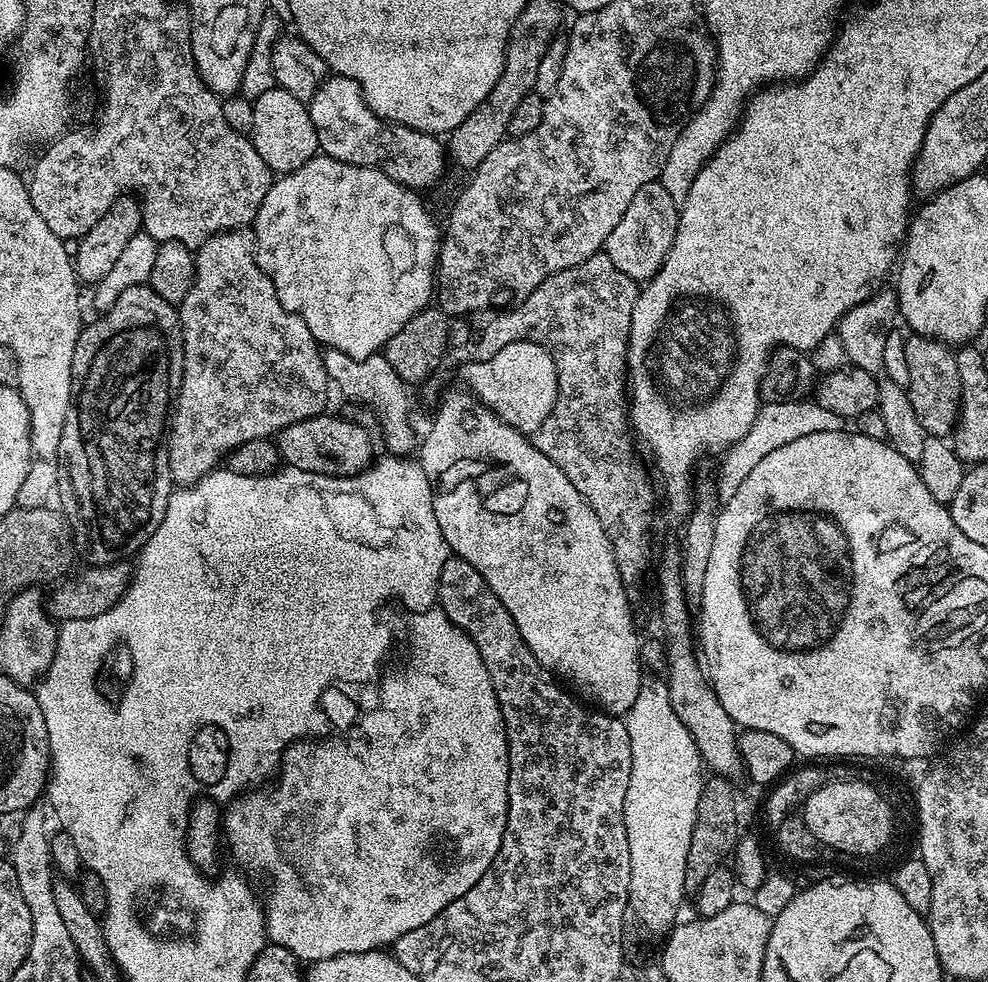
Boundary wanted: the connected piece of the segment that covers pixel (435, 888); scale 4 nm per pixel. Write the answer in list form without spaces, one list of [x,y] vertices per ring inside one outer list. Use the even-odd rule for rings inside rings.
[[[433,606],[419,613],[420,628],[416,632],[418,642],[416,649],[416,665],[410,675],[414,678],[410,694],[421,696],[421,700],[412,700],[414,710],[410,710],[410,730],[408,738],[391,742],[369,742],[363,738],[352,740],[321,739],[313,748],[300,748],[292,744],[284,752],[282,767],[275,781],[276,792],[267,796],[264,790],[248,790],[240,797],[233,799],[232,804],[222,816],[222,832],[226,837],[226,848],[241,864],[245,873],[253,872],[256,876],[265,876],[269,880],[268,900],[264,914],[267,928],[267,939],[273,944],[290,950],[301,962],[313,962],[320,959],[334,958],[338,955],[355,952],[374,952],[387,949],[395,944],[402,934],[410,934],[410,930],[418,930],[418,926],[426,926],[450,902],[462,898],[490,870],[498,850],[502,846],[502,838],[506,830],[508,817],[508,783],[510,782],[510,762],[508,761],[508,739],[506,726],[502,718],[502,710],[498,706],[498,698],[494,694],[494,686],[490,682],[490,674],[486,674],[486,662],[482,662],[482,654],[478,654],[478,646],[463,630],[454,626],[445,612]]]

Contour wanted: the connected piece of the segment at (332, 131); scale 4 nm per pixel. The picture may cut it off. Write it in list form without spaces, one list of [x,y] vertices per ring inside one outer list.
[[[329,75],[318,86],[314,98],[307,101],[307,106],[323,155],[354,166],[380,168],[394,182],[413,190],[432,188],[443,178],[446,148],[441,137],[383,120],[370,110],[364,95],[348,76]]]

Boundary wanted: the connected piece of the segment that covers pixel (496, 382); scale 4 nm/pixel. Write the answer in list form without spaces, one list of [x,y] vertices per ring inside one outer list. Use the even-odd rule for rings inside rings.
[[[529,340],[510,342],[498,354],[473,364],[464,364],[464,380],[473,396],[477,396],[501,420],[514,430],[531,434],[550,418],[558,398],[558,374],[554,358],[542,346]]]

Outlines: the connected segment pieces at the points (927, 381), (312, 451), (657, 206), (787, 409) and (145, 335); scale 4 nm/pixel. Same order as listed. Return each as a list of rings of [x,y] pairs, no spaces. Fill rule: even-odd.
[[[912,334],[906,339],[906,363],[910,373],[907,392],[922,430],[929,436],[951,437],[960,416],[960,379],[955,351],[941,340]]]
[[[321,414],[314,418],[306,418],[302,422],[294,422],[294,426],[286,426],[275,437],[274,443],[280,452],[281,461],[287,467],[302,471],[312,471],[314,474],[330,476],[354,476],[373,463],[372,436],[360,424],[352,420],[343,420],[340,416]]]
[[[659,182],[642,186],[630,206],[626,206],[626,214],[614,230],[610,230],[610,238],[606,238],[603,251],[607,252],[610,262],[622,270],[631,280],[646,282],[662,266],[670,246],[674,242],[674,234],[678,230],[680,208],[674,198],[670,198],[666,186]]]
[[[812,400],[761,405],[751,430],[725,453],[726,460],[721,464],[720,474],[717,474],[715,479],[720,504],[723,506],[734,498],[735,491],[746,482],[747,475],[771,451],[778,450],[786,442],[794,442],[795,439],[802,438],[809,432],[843,432],[847,426],[848,422],[841,415],[833,414],[830,410],[822,410]]]
[[[147,282],[130,286],[118,295],[117,301],[103,314],[97,315],[93,324],[85,323],[80,330],[80,337],[74,346],[74,362],[72,363],[72,401],[66,414],[66,426],[62,426],[62,442],[60,443],[59,459],[62,461],[66,480],[72,483],[72,496],[76,499],[76,512],[84,516],[84,520],[75,521],[74,535],[77,545],[89,556],[96,566],[118,564],[135,557],[145,542],[158,530],[162,518],[166,514],[168,499],[174,491],[172,471],[168,465],[168,450],[165,444],[166,429],[170,424],[170,413],[180,390],[184,373],[184,339],[180,329],[180,314],[177,305],[171,304],[152,289]]]

